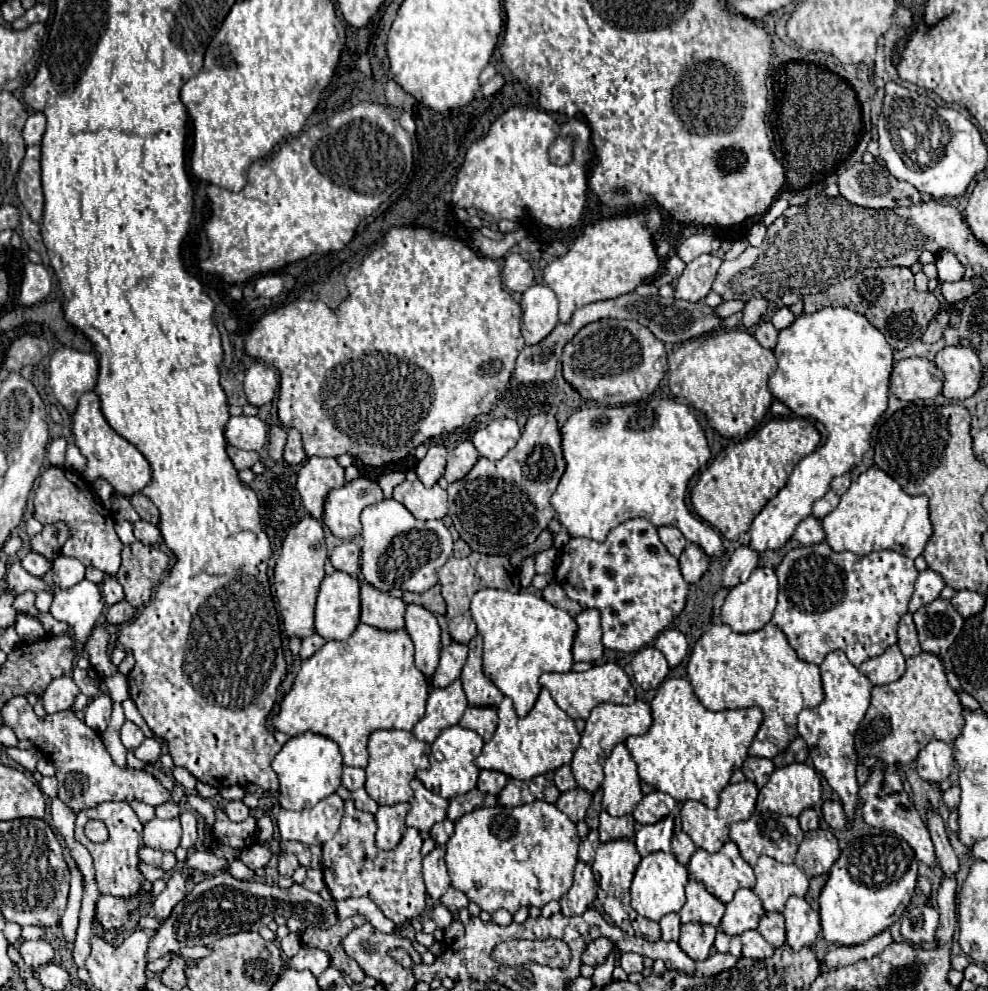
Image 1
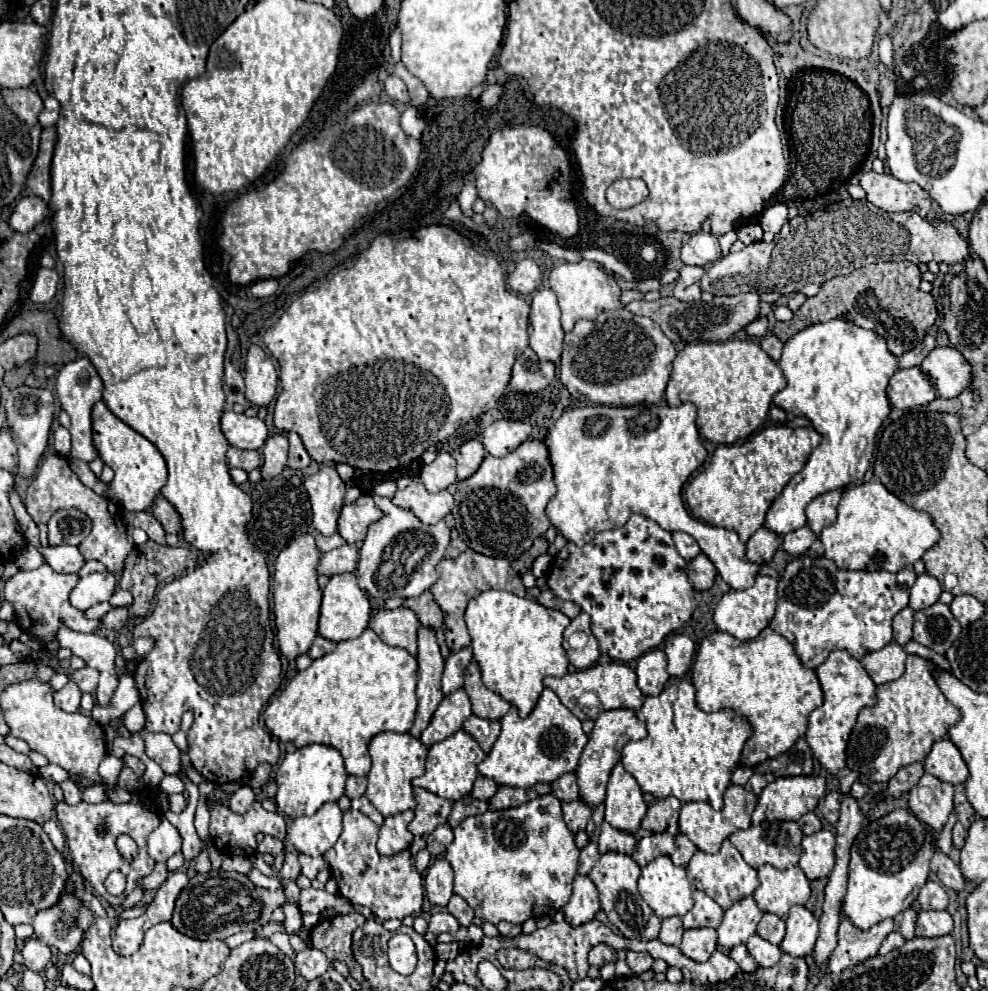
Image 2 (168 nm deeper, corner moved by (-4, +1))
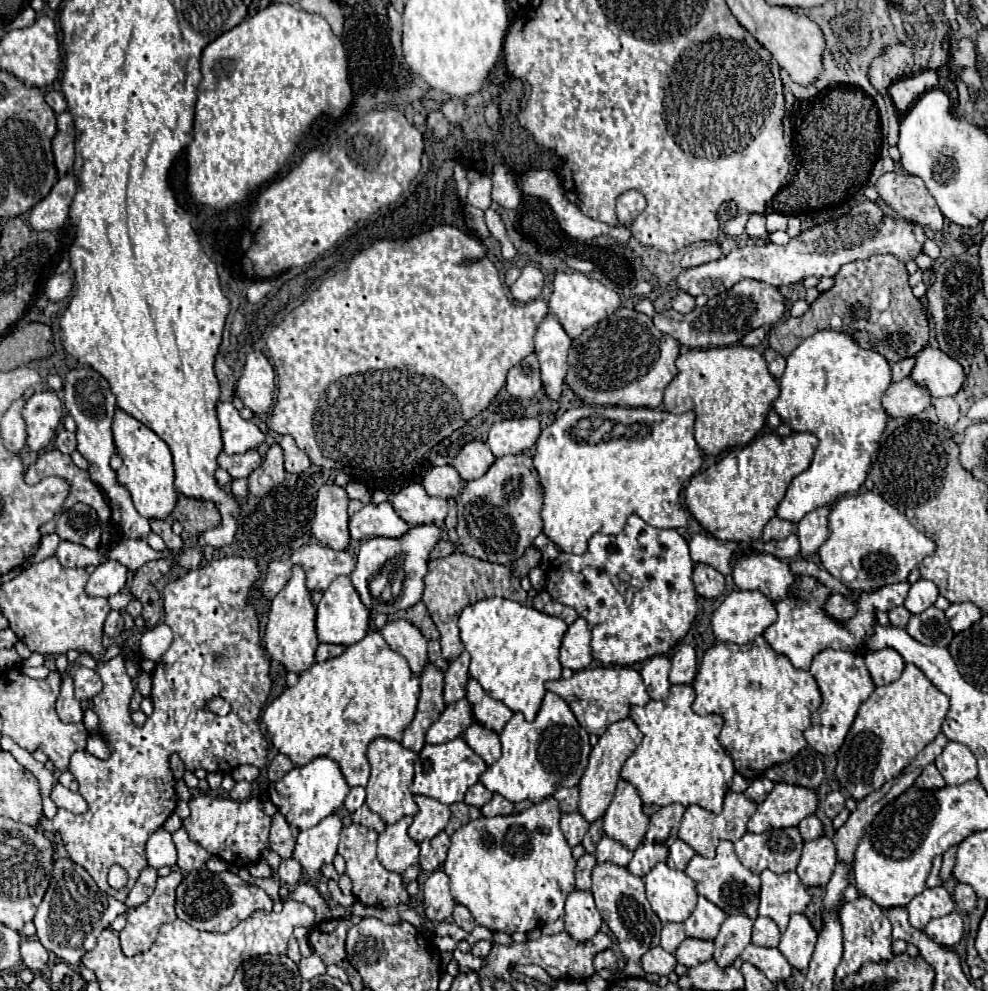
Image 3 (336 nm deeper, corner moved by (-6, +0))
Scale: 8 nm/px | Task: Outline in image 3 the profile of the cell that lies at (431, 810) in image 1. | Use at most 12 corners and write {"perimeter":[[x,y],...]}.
{"perimeter":[[415,795],[419,813],[409,837],[421,843],[445,829],[451,811],[425,795]]}

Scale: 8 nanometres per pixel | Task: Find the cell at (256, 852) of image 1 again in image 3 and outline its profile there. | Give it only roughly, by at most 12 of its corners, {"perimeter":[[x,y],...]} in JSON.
{"perimeter":[[279,811],[271,819],[269,845],[281,859],[293,853],[295,839]]}

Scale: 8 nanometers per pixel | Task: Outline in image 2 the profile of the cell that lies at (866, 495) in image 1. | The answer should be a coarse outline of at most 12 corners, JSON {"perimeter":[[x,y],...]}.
{"perimeter":[[879,480],[819,538],[839,568],[915,564],[941,534]]}

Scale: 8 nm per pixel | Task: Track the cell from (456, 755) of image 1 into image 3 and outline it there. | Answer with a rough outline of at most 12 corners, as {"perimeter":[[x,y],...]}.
{"perimeter":[[461,737],[425,745],[411,793],[453,805],[485,761]]}

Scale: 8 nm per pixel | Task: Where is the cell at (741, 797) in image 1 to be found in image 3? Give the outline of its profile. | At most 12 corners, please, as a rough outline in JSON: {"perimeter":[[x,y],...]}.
{"perimeter":[[729,791],[723,811],[687,807],[677,837],[711,859],[747,833],[757,805]]}

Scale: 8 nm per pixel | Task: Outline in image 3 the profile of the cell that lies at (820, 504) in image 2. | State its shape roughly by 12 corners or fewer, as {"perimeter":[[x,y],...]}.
{"perimeter":[[829,509],[807,513],[797,523],[799,555],[811,557],[829,537]]}

